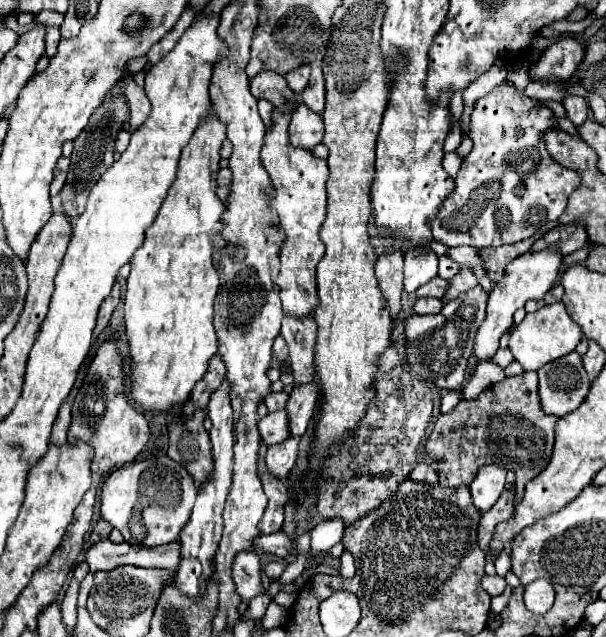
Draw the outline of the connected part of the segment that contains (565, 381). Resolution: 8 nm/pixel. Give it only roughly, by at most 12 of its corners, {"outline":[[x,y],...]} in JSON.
{"outline":[[577,352],[539,368],[549,416],[581,406],[589,376]]}

